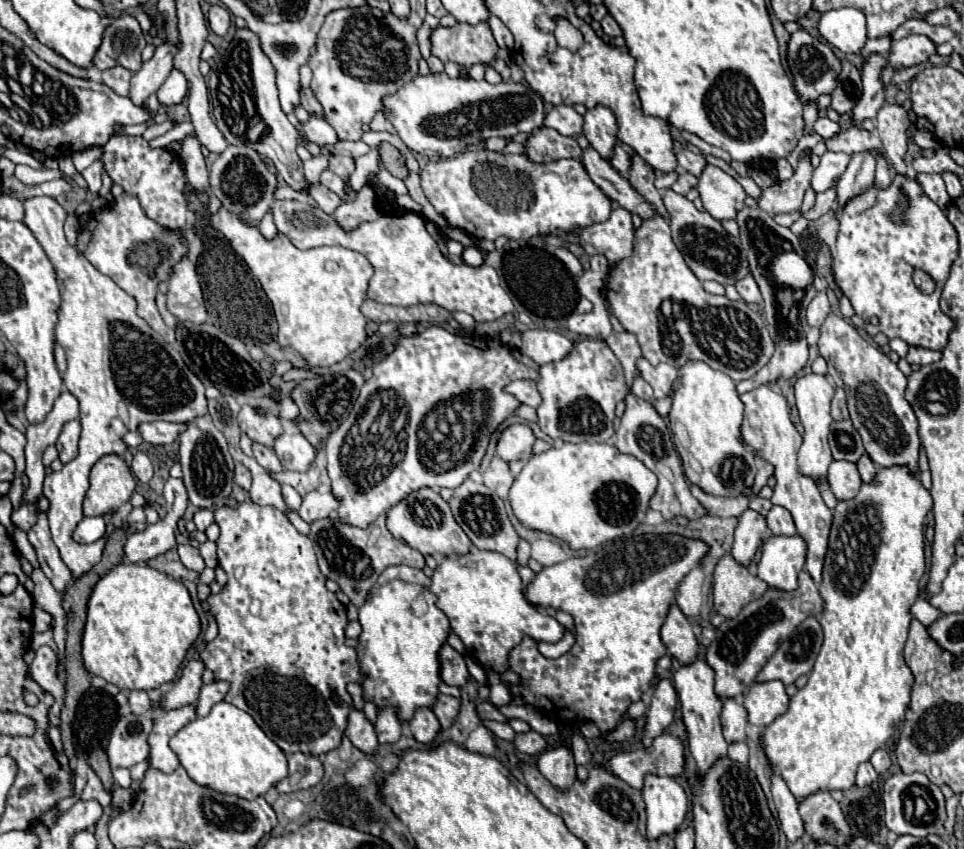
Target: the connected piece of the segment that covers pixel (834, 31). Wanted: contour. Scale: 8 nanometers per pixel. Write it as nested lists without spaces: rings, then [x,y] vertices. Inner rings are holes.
[[[841,7],[823,13],[819,19],[819,33],[843,53],[861,53],[867,41],[865,17],[859,9]]]

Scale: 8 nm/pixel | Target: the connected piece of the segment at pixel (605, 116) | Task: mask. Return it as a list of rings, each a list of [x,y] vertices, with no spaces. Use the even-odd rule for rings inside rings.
[[[597,105],[593,109],[587,109],[583,119],[585,119],[583,121],[583,133],[589,139],[591,147],[595,151],[599,151],[605,159],[609,159],[613,153],[613,145],[617,141],[615,115],[611,113],[611,109]]]

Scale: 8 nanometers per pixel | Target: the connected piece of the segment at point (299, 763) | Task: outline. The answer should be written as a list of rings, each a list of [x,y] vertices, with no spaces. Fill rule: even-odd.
[[[293,753],[293,755],[289,755],[287,761],[289,761],[289,775],[275,785],[275,789],[279,793],[311,789],[323,779],[323,765],[317,757]]]

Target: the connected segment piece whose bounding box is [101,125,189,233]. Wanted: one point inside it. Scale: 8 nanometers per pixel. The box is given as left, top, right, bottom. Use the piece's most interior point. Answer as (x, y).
(155, 176)

